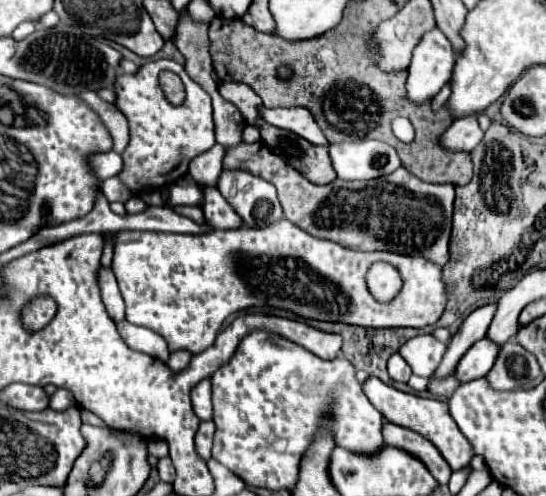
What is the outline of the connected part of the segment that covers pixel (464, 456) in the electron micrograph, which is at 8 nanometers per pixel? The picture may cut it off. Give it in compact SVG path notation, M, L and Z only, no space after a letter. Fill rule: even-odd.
M368 378L365 381L365 394L371 400L371 404L385 416L385 420L409 428L413 432L419 432L421 436L425 436L429 442L433 442L441 456L447 460L447 464L451 466L451 470L463 470L463 468L471 468L471 458L475 456L473 446L469 444L469 440L465 440L465 436L461 434L461 430L457 428L457 424L453 422L453 418L449 416L447 410L447 402L441 400L427 400L427 398L419 398L413 394L405 394L401 390L395 390L387 384L383 384L379 378Z

